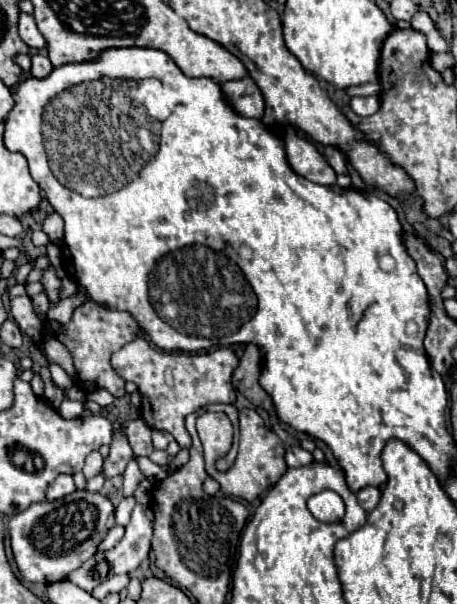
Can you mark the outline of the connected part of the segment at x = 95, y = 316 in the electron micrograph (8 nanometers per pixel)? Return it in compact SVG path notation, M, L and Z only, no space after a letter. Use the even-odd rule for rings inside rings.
M88 300L84 306L74 310L70 322L62 326L62 332L58 332L56 338L68 348L68 352L70 352L70 356L74 360L76 378L78 378L76 386L80 386L84 390L104 388L114 398L122 398L126 394L126 390L124 390L126 380L120 378L120 376L114 376L110 356L114 352L118 352L122 346L126 346L128 342L136 340L138 334L140 334L140 326L136 324L136 320L128 312L106 310L106 308L98 306L96 302Z

